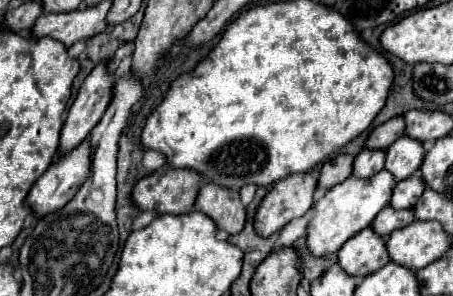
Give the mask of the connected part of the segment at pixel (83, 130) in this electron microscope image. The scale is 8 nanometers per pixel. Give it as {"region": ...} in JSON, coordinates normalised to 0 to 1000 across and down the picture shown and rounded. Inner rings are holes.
{"region":[[[234,209],[216,216],[199,257],[181,277],[177,311],[155,358],[128,486],[128,527],[163,507],[185,466],[194,466],[199,439],[221,412],[238,345],[247,324],[247,277],[234,250]]]}

